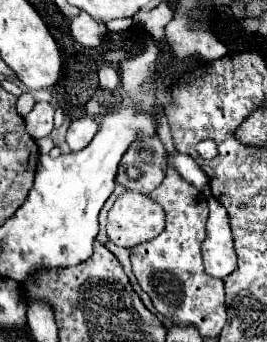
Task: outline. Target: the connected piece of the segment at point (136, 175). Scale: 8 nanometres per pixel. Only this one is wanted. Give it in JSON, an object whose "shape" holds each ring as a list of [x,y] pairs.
{"shape":[[[157,136],[137,138],[123,154],[117,170],[117,182],[127,190],[149,194],[165,178],[167,152]]]}

